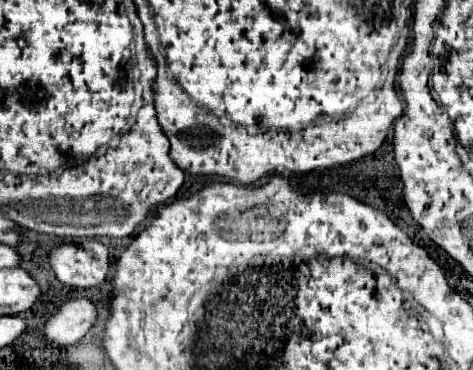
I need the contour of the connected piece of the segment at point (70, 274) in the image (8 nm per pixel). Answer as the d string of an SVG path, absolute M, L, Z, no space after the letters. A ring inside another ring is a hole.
M98 240L64 244L50 254L50 262L56 278L74 288L100 286L110 272L108 248Z

